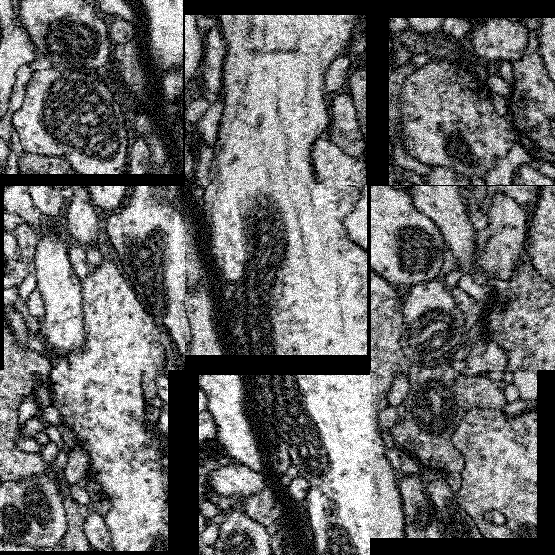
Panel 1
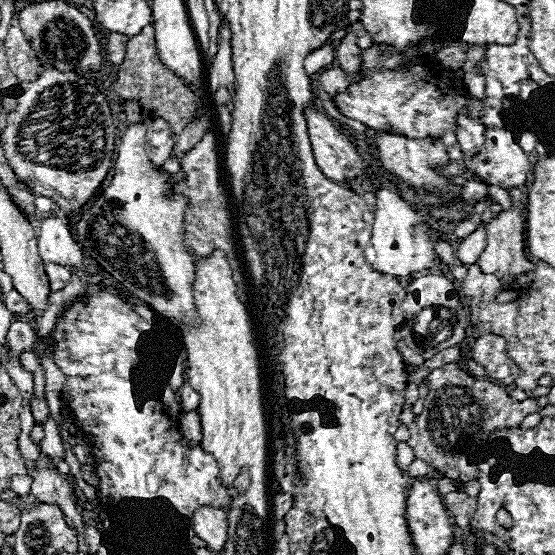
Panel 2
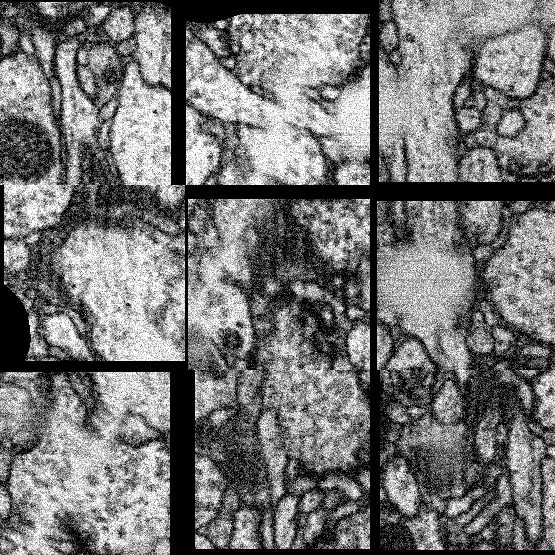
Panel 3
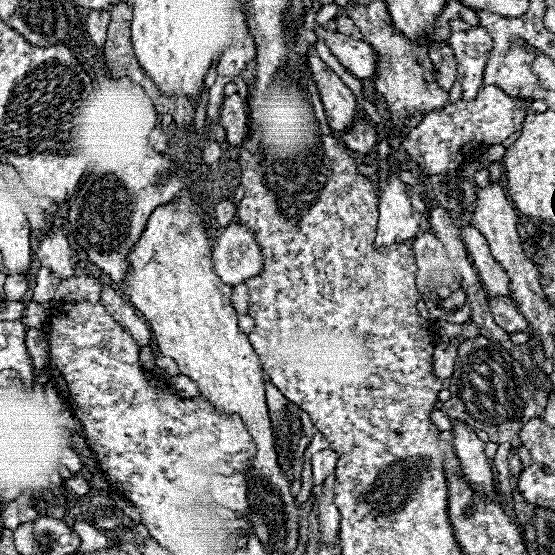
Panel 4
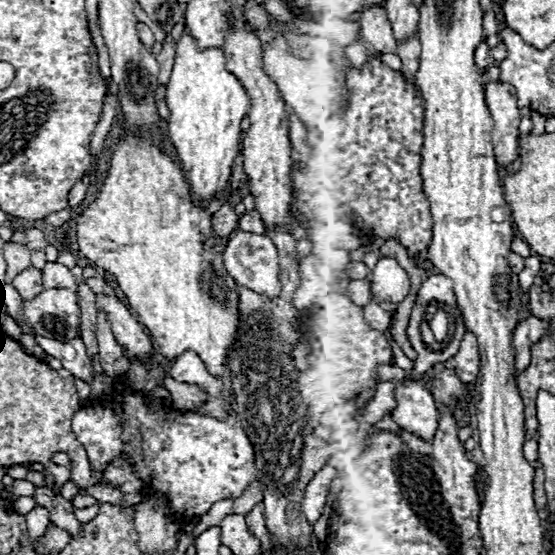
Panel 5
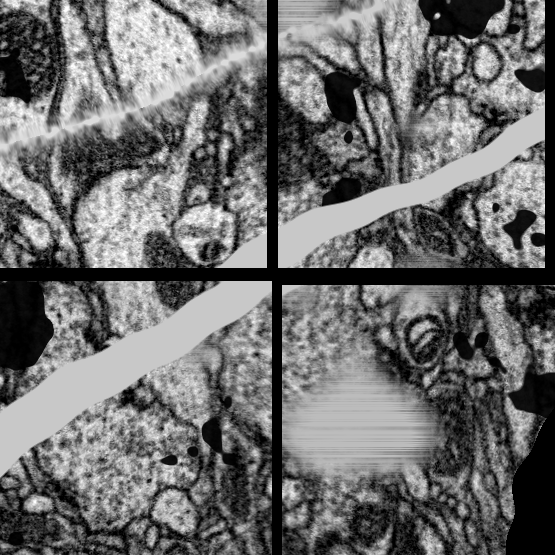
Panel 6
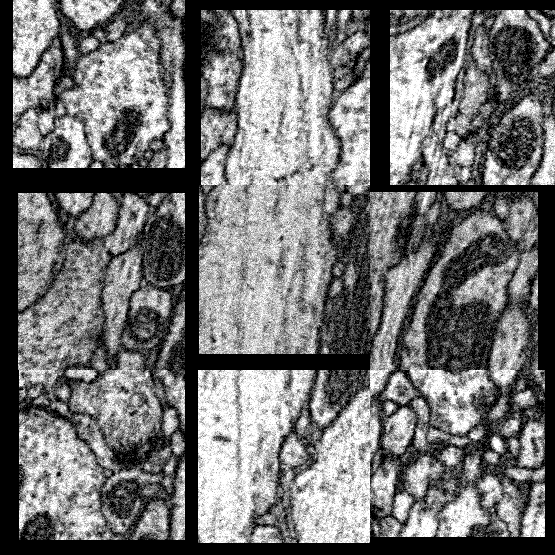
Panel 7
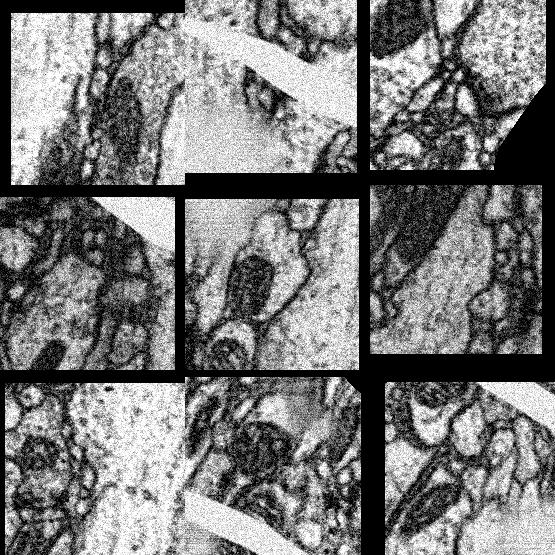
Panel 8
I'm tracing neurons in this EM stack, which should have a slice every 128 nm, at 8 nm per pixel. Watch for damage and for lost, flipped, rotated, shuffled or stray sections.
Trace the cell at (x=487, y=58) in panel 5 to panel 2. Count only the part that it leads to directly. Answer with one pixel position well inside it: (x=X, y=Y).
(x=471, y=131)

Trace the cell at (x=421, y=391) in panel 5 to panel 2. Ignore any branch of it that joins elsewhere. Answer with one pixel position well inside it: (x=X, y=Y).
(x=430, y=524)

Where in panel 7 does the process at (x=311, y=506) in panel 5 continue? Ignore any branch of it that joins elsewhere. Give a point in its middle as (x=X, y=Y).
(x=293, y=454)

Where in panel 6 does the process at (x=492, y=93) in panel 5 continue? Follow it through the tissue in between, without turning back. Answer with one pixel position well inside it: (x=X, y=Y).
(x=445, y=140)

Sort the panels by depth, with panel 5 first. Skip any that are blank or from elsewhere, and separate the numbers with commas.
5, 3, 6, 4, 2, 1, 8, 7

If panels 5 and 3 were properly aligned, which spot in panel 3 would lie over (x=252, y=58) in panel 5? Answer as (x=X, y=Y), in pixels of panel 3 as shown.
(x=210, y=123)

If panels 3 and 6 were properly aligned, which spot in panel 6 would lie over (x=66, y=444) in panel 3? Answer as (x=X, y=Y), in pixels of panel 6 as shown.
(x=65, y=357)

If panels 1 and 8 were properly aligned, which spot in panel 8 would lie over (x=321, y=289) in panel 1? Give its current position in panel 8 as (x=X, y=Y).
(x=327, y=343)

